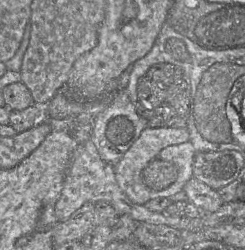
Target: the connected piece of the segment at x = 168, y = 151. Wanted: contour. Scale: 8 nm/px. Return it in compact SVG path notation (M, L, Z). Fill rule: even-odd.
M190 141L167 146L162 149L158 159L171 162L178 171L175 182L166 189L160 190L155 198L168 198L183 190L184 185L193 177L193 161L196 150Z

